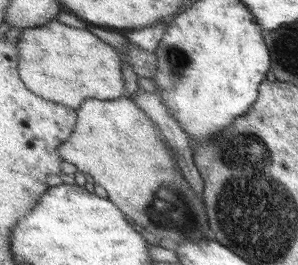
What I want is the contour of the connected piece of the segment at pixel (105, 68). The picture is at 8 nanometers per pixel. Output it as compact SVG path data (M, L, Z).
M53 21L46 26L26 29L20 36L20 74L30 90L43 98L71 106L77 110L91 98L115 100L123 96L125 84L119 54L95 36L90 28L71 28Z

